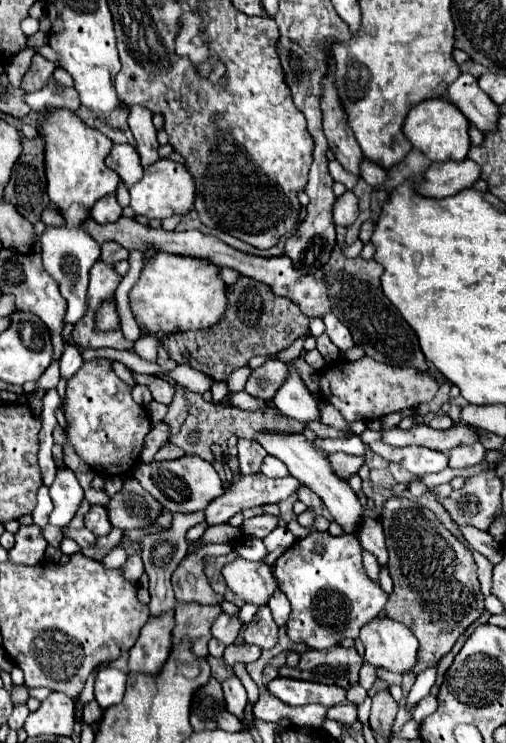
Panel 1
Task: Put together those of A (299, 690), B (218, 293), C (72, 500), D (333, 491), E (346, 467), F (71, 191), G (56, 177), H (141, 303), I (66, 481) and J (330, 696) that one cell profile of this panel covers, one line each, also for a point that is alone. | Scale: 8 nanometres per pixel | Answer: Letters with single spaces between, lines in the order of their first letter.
A J
B H
C I
D
E
F G

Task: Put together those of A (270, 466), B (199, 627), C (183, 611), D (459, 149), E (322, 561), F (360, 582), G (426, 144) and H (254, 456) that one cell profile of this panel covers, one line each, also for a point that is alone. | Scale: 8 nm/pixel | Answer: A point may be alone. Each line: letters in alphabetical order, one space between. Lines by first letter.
A
B C
D G
E F
H

